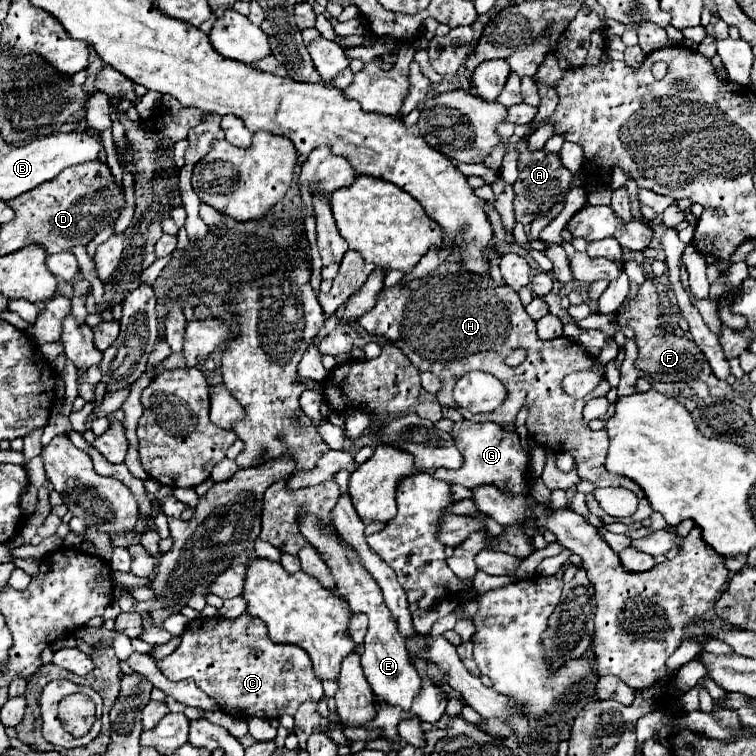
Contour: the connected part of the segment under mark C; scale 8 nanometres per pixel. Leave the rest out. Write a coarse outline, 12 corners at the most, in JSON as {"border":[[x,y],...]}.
{"border":[[195,618],[157,668],[235,718],[317,702],[309,654],[261,618]]}

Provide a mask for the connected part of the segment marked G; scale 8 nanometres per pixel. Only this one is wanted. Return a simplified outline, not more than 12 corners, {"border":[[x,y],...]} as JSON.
{"border":[[469,420],[451,436],[465,462],[433,478],[527,492],[517,432]]}

